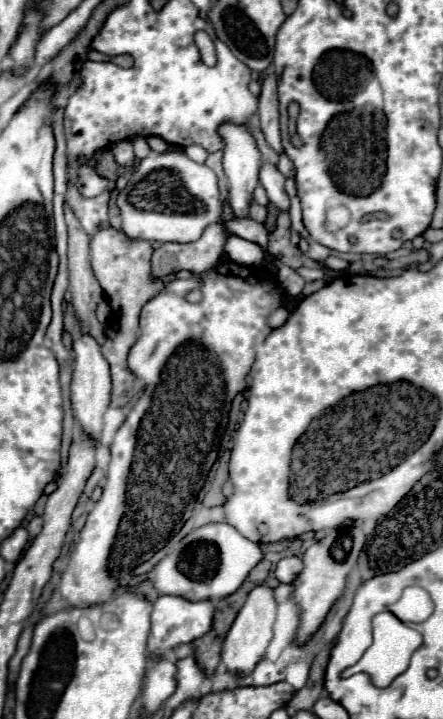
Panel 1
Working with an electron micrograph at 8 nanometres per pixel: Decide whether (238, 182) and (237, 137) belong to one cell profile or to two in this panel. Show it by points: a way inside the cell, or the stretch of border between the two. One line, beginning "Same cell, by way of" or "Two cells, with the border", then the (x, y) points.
Same cell, by way of (235, 160)

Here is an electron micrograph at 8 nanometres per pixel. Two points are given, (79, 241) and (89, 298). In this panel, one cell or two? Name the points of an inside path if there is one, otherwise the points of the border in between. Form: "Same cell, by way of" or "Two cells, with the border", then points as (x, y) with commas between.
Same cell, by way of (80, 271)

